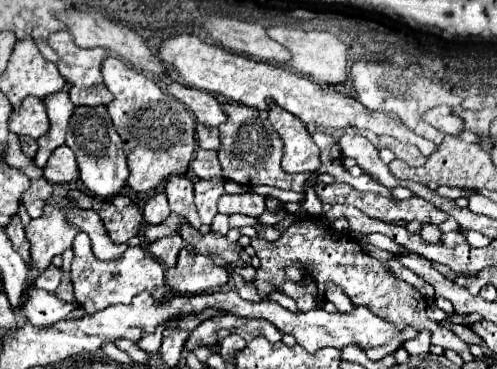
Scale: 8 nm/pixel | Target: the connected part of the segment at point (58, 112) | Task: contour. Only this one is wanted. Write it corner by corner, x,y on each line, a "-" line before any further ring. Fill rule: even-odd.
64,87
60,93
52,93
52,97
44,97
44,105
48,111
50,119
50,129
44,137
38,139
38,153
34,157
34,163
38,167
44,167
52,151
60,145
64,145
66,129
68,129
68,119
72,115
72,101
68,97
68,87

